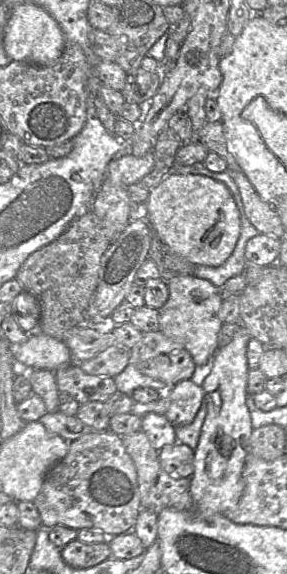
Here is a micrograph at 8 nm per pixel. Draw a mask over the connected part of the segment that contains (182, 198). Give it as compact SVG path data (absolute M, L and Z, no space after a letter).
M170 172L149 191L147 222L175 253L197 266L222 265L240 235L240 213L230 190L204 175Z

